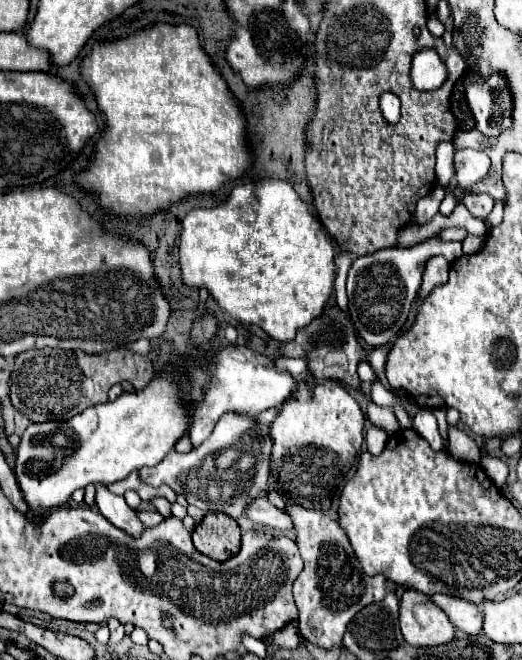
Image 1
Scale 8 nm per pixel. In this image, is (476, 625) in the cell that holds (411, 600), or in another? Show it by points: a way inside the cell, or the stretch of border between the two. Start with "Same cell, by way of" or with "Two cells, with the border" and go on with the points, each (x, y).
Two cells, with the border (431, 596), (432, 603), (446, 613), (457, 632)

